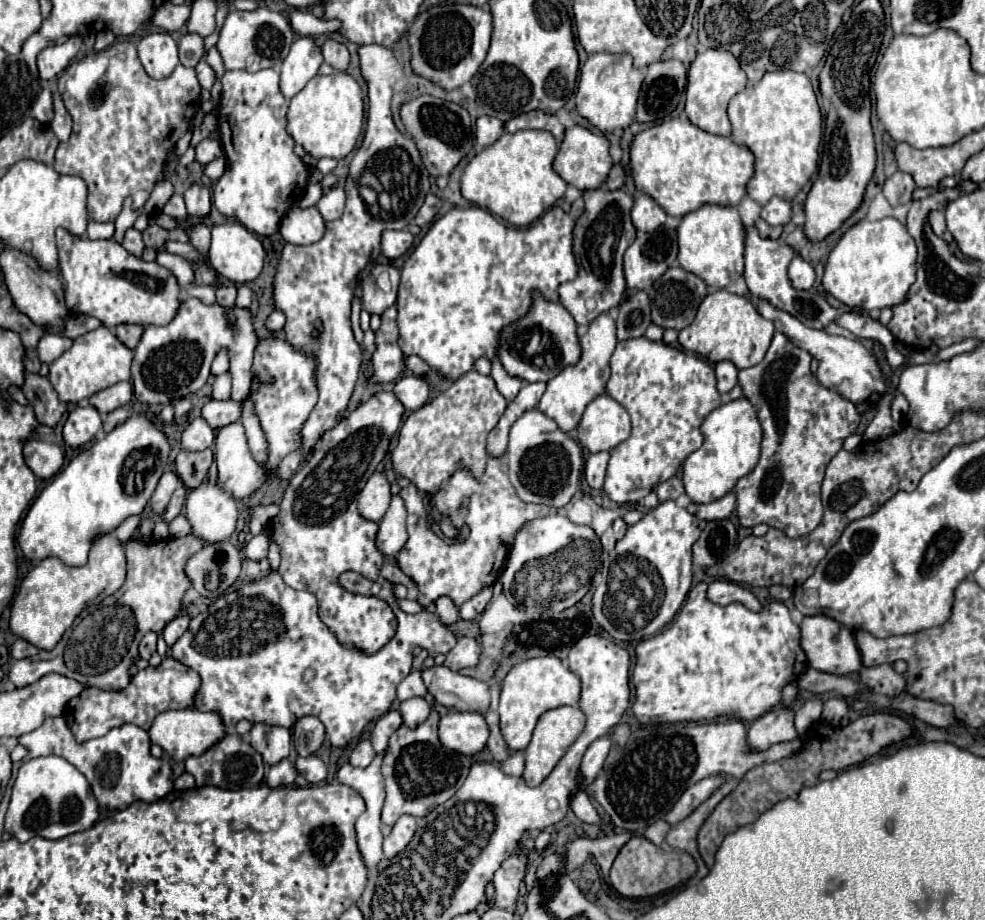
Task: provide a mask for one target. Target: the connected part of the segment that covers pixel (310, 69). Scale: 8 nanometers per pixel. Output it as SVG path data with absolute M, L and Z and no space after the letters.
M299 37L291 45L291 51L281 67L281 95L285 99L291 99L295 93L299 93L307 85L307 81L311 81L317 75L321 63L323 55L319 45L309 37Z

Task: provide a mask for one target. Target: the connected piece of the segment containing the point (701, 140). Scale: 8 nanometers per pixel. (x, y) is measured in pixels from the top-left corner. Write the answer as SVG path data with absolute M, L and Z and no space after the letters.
M675 117L641 131L631 145L635 187L651 195L667 215L683 217L703 205L737 207L755 173L755 157L731 137L711 135L691 121Z

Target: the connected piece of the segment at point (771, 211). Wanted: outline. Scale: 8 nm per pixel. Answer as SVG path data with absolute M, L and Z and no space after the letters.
M773 197L761 211L761 217L769 225L787 225L791 221L791 201Z

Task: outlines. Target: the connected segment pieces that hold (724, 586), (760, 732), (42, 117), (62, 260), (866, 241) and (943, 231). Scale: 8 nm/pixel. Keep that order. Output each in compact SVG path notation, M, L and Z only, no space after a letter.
M718 579L709 583L707 599L717 603L717 605L729 605L733 601L739 601L739 603L745 603L753 611L761 609L761 603L755 599L753 593L749 593L738 583L731 583L731 581L726 580L719 581Z
M775 707L759 717L747 731L747 743L751 751L765 751L767 747L783 741L793 741L797 731L793 727L793 711L787 707Z
M41 91L33 109L31 109L33 117L41 123L49 123L53 119L53 101L51 101L51 91Z
M59 229L57 247L59 271L65 279L65 301L71 313L85 313L97 317L105 327L115 327L121 323L163 325L179 311L179 283L159 263L137 259L113 239L91 241L87 237L73 237L65 229Z
M885 217L881 221L859 221L843 233L829 253L823 289L837 301L861 311L895 307L907 301L907 291L915 283L915 259L915 241L897 219Z
M931 211L931 213L929 213L929 223L931 223L933 233L935 233L937 237L945 239L947 243L951 243L951 241L953 241L951 233L949 233L949 231L947 231L947 227L945 227L945 213L943 213L943 211Z

